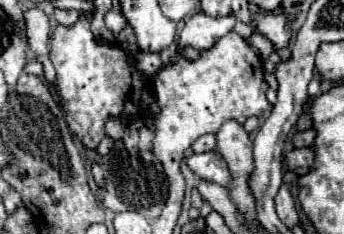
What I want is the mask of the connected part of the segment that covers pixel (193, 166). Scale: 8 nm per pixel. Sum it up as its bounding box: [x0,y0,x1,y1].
[187,151,231,187]

